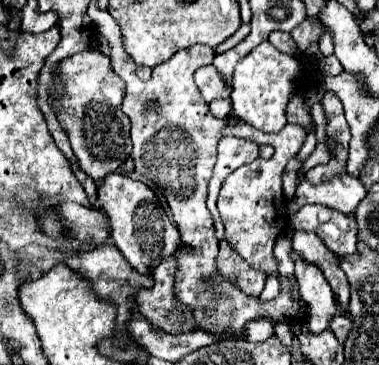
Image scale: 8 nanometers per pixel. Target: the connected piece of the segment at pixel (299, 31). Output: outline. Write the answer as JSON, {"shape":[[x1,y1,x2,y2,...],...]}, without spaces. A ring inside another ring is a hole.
{"shape":[[306,16,306,20,300,26,296,26,292,32,294,42,300,52,306,52,306,48,310,48,312,44,318,44,322,34,324,34,324,26,318,20,312,22,310,16]]}

